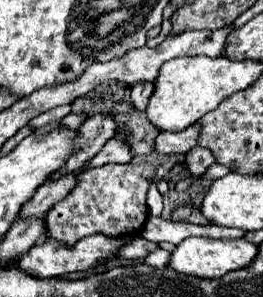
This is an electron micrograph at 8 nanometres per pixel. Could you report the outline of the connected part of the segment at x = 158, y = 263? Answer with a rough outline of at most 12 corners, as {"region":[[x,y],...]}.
{"region":[[165,249],[153,251],[145,257],[147,265],[165,267],[171,253]]}

